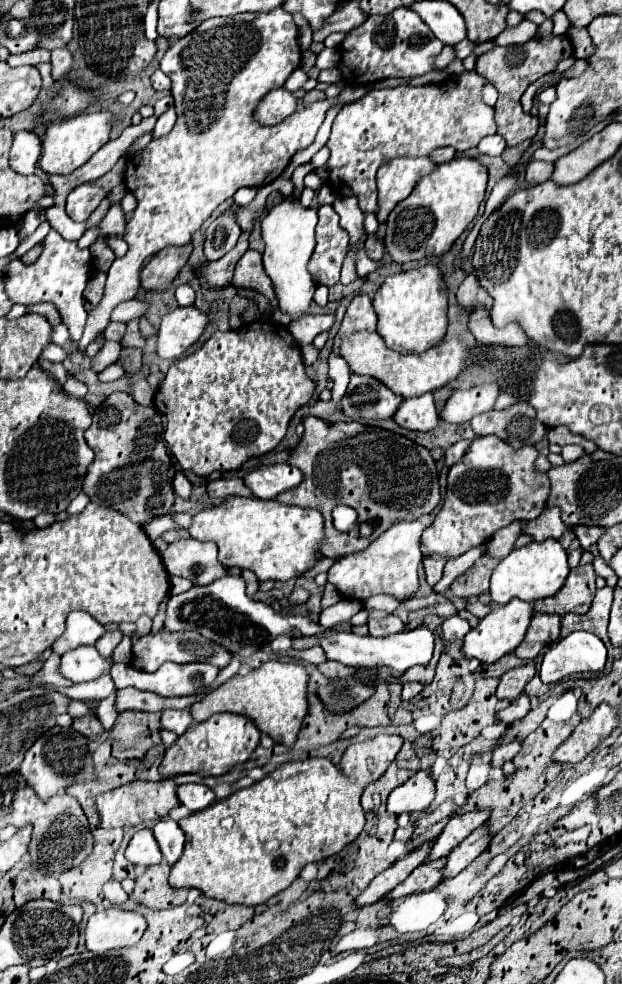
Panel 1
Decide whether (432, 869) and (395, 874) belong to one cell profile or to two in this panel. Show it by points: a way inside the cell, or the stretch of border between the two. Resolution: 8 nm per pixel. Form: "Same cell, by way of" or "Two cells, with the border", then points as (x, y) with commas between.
Two cells, with the border (385, 898), (402, 881), (405, 881), (414, 869), (417, 869), (422, 863), (427, 861)

